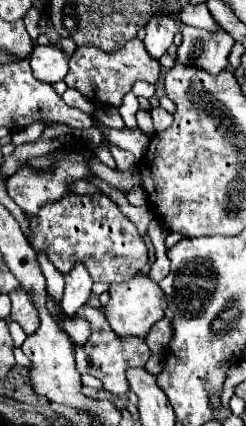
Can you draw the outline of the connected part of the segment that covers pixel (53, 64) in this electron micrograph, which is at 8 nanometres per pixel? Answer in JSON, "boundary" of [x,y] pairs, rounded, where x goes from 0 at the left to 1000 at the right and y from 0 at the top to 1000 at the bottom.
{"boundary":[[[146,106],[122,129],[122,153],[146,185],[179,195],[252,190],[276,171],[276,138],[252,115],[220,106]]]}

